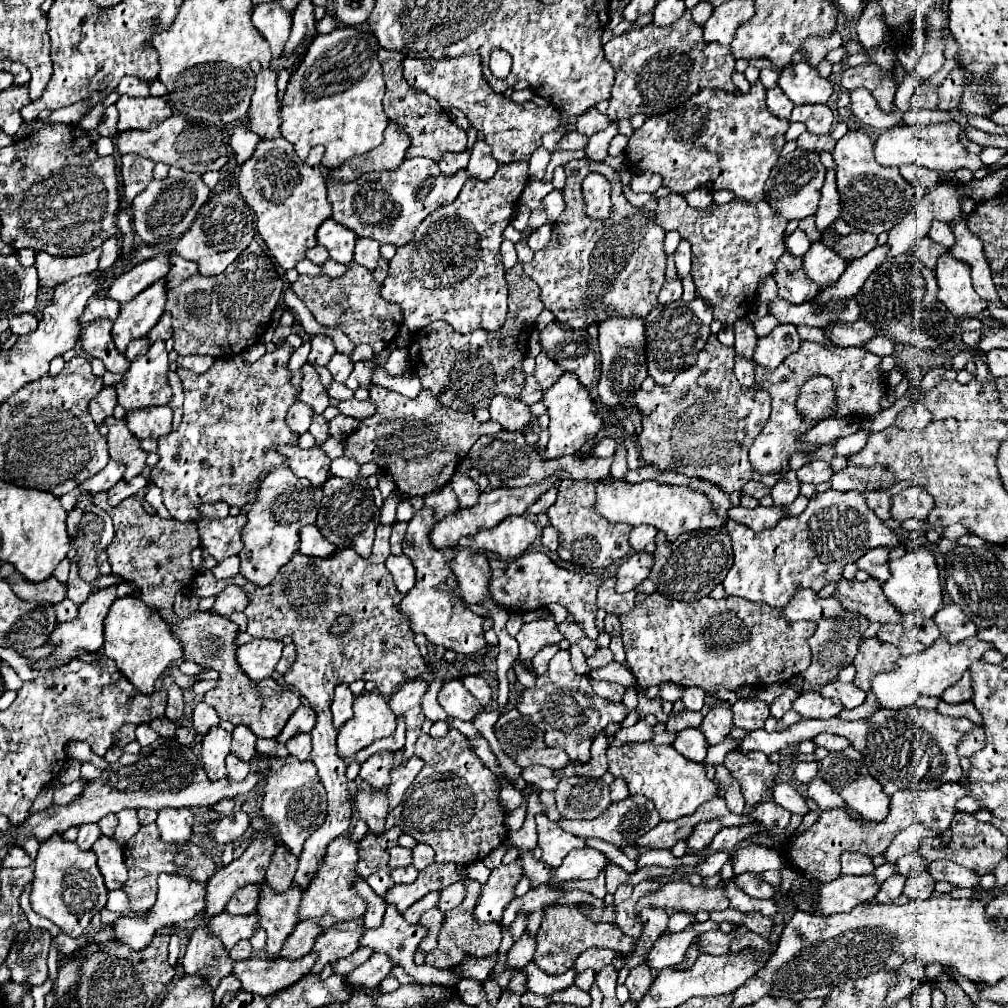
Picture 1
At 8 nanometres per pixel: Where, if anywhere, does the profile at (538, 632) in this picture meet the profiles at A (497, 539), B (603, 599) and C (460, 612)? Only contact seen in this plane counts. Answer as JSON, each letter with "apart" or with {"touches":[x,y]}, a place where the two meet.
{"A":"apart","B":"apart","C":"apart"}

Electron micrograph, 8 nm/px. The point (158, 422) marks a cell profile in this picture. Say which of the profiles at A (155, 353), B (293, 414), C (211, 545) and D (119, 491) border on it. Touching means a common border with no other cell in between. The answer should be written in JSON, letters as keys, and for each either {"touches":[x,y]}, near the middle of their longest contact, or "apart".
{"A":{"touches":[146,407]},"B":"apart","C":"apart","D":"apart"}

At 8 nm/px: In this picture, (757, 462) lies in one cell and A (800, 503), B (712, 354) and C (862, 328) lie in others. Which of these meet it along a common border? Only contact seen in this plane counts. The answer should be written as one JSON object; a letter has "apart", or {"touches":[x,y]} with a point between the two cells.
{"A":"apart","B":{"touches":[763,424]},"C":{"touches":[847,346]}}

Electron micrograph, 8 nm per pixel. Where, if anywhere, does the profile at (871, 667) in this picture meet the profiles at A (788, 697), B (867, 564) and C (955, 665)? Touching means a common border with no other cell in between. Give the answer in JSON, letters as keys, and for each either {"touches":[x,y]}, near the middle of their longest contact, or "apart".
{"A":"apart","B":"apart","C":{"touches":[883,671]}}

